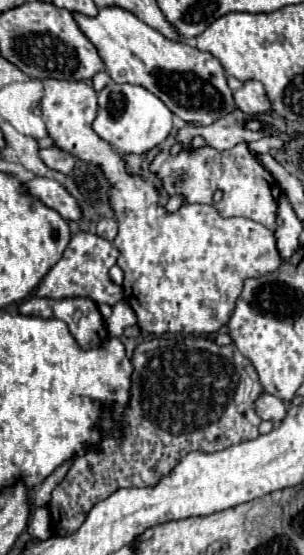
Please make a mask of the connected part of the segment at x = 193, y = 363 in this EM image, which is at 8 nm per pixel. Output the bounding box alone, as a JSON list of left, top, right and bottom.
[51,335,263,535]

